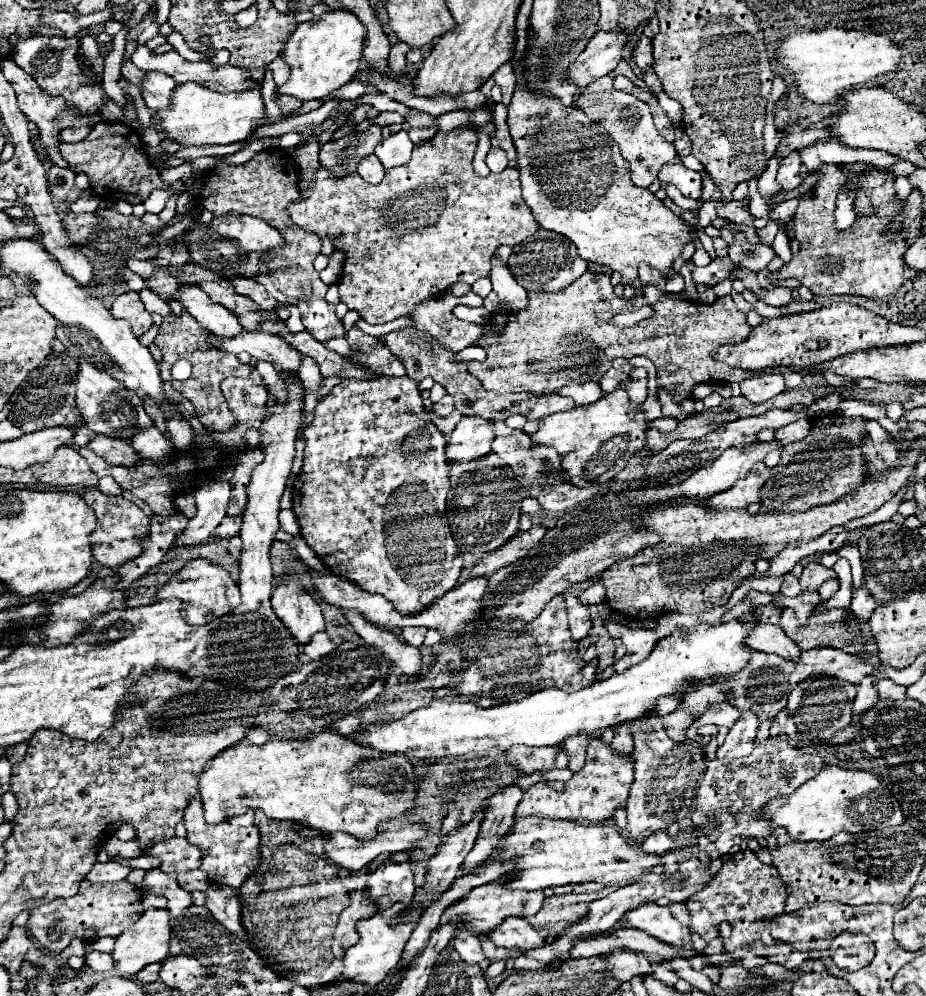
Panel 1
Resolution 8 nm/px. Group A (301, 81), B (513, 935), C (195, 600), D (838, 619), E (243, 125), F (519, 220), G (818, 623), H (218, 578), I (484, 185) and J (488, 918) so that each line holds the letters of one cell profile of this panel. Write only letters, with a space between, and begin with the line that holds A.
A
B
C H
D G
E
F I
J

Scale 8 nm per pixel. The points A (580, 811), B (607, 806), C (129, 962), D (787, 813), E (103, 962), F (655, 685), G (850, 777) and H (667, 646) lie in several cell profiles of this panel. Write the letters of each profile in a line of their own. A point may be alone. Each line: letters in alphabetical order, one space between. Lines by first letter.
A B
C
D G
E
F H

